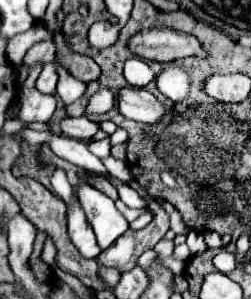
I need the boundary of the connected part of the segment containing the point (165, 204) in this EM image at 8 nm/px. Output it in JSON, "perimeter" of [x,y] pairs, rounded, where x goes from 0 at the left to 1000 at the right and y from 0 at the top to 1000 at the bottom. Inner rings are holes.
{"perimeter":[[[645,672],[645,696],[661,712],[669,712],[669,726],[677,726],[677,766],[701,779],[701,786],[741,786],[757,766],[741,759],[741,746],[725,739],[725,719],[717,719],[717,706],[677,679],[677,672]]]}

